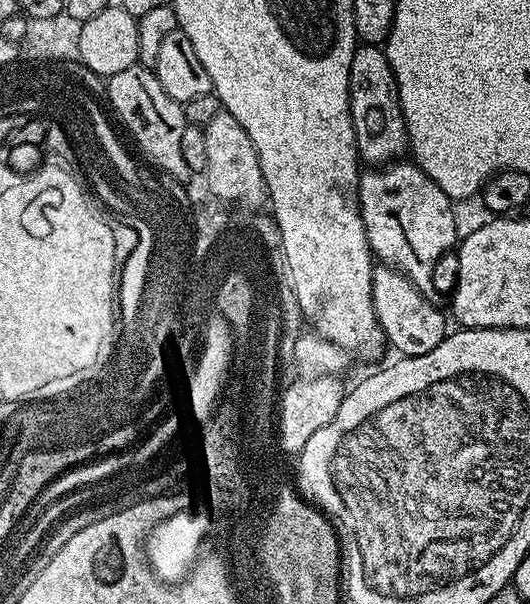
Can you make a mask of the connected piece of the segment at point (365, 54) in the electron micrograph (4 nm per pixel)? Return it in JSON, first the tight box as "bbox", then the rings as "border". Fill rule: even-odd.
{"bbox":[349,45,409,168],"border":[[[358,45],[357,51],[351,56],[349,111],[355,128],[357,153],[366,167],[380,168],[392,164],[404,155],[401,153],[406,153],[409,137],[397,95],[397,81],[380,45]]]}

